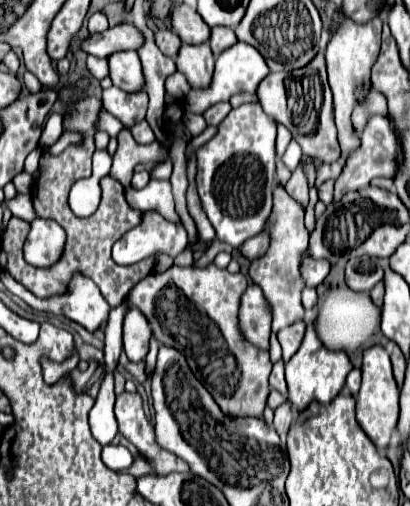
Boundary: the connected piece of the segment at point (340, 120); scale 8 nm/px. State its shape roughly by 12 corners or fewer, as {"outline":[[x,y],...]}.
{"outline":[[381,18],[341,20],[327,44],[341,162],[361,136],[351,112],[371,84]]}

